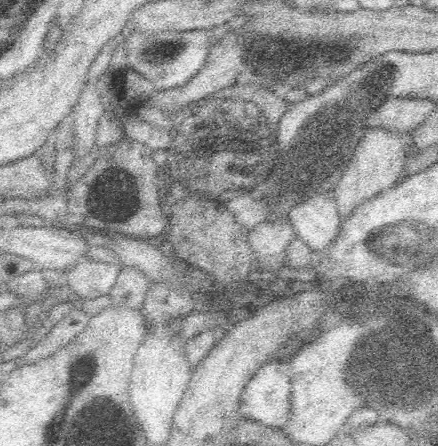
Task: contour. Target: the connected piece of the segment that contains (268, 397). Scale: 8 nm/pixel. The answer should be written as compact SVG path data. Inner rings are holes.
M265 364L241 394L241 414L265 426L281 428L289 416L289 364Z

